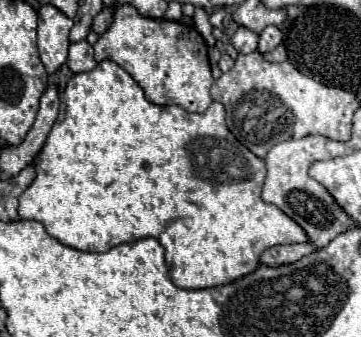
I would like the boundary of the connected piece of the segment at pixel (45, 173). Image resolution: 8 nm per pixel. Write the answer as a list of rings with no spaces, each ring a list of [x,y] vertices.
[[[104,60],[92,72],[76,74],[74,78],[70,78],[64,92],[60,94],[58,120],[54,122],[46,144],[42,146],[40,154],[36,156],[36,174],[38,176],[24,190],[24,194],[20,196],[18,214],[20,214],[22,220],[40,222],[46,228],[46,232],[52,238],[56,238],[58,242],[62,242],[70,248],[76,248],[76,250],[84,250],[84,252],[108,252],[110,248],[114,248],[118,244],[134,242],[134,240],[140,240],[140,238],[160,238],[160,234],[166,232],[162,246],[166,248],[166,264],[168,264],[168,270],[170,270],[170,278],[178,288],[200,290],[200,288],[224,286],[224,284],[230,284],[238,278],[244,278],[244,276],[248,276],[248,272],[256,272],[256,268],[260,266],[260,256],[266,248],[272,248],[272,246],[278,246],[278,244],[308,242],[308,236],[280,208],[276,208],[274,204],[266,204],[260,198],[262,184],[264,184],[264,178],[266,178],[264,160],[254,156],[244,144],[240,144],[234,138],[234,134],[226,128],[226,116],[224,114],[226,114],[226,110],[220,102],[212,102],[210,108],[202,114],[188,114],[186,110],[182,110],[180,106],[174,106],[174,104],[172,106],[152,104],[152,102],[146,100],[142,88],[134,82],[134,78],[124,68],[120,68],[112,60]]]

